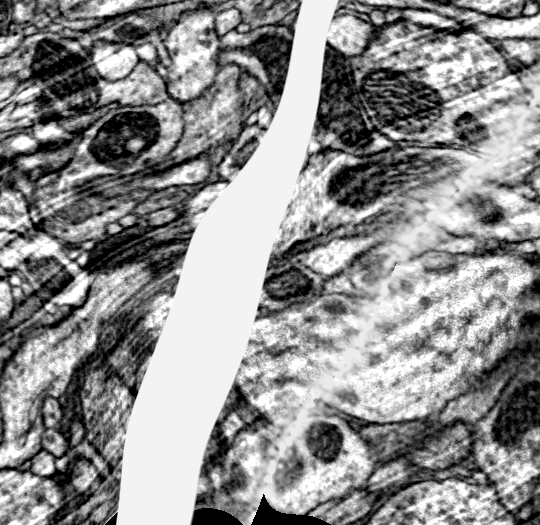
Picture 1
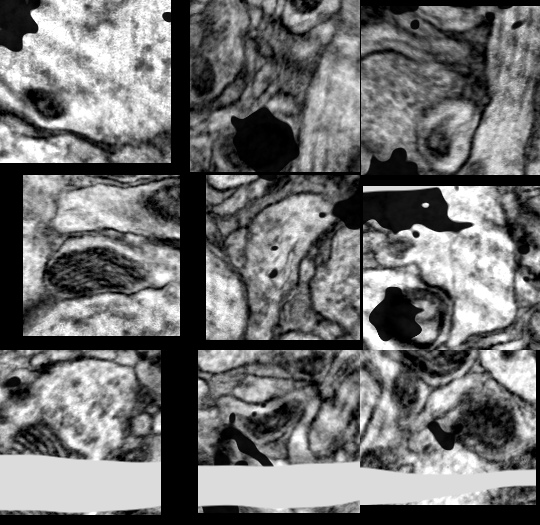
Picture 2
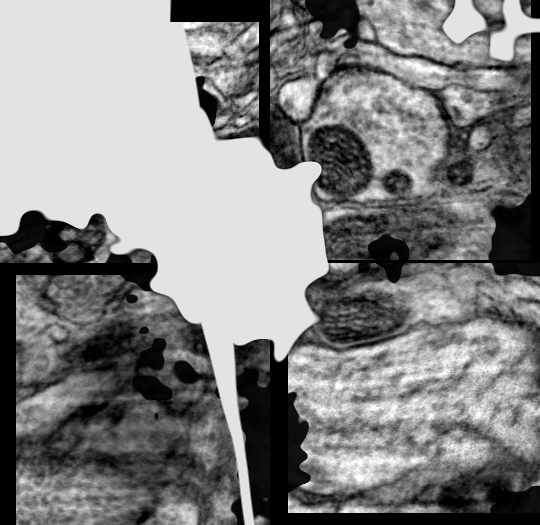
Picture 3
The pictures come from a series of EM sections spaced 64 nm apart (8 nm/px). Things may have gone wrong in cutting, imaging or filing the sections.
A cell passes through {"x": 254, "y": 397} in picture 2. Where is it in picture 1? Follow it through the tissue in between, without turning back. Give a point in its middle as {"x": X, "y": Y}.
{"x": 227, "y": 21}

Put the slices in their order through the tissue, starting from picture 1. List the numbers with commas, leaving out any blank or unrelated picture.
1, 3, 2

